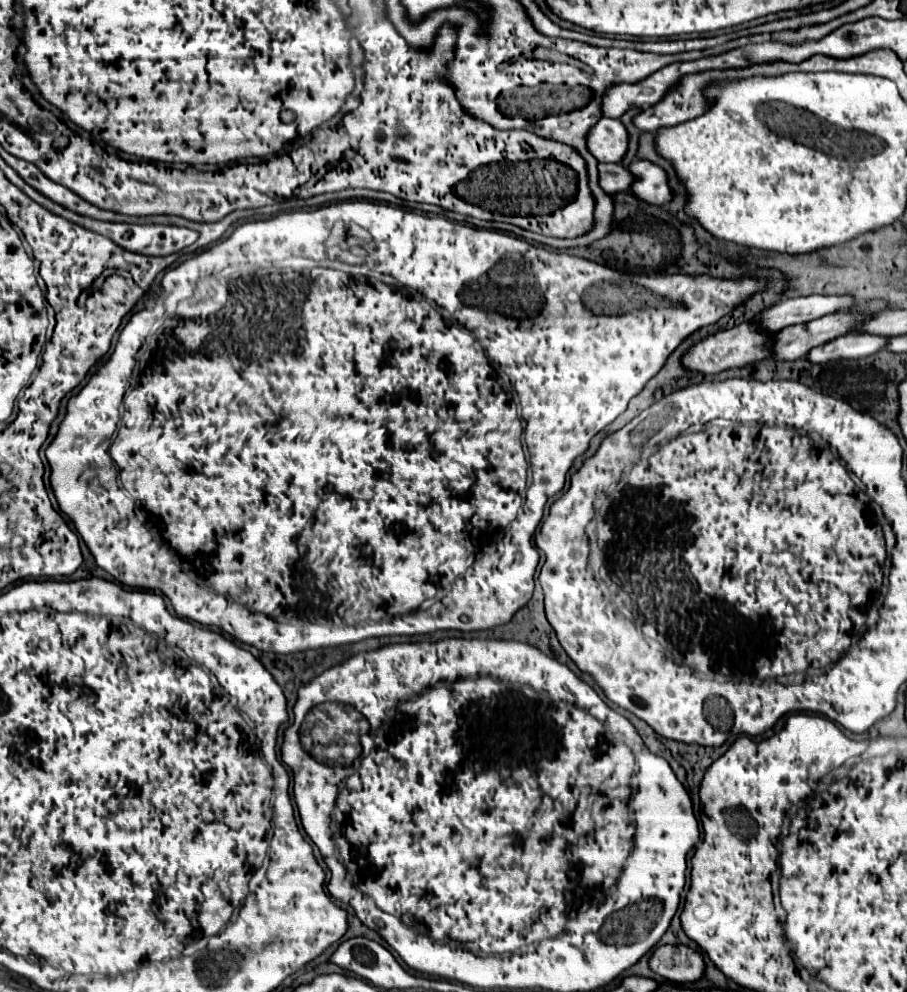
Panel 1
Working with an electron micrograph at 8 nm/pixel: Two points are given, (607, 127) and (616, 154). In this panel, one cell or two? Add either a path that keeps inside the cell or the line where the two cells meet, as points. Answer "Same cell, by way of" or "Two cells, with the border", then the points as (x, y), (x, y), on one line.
Same cell, by way of (616, 137)

